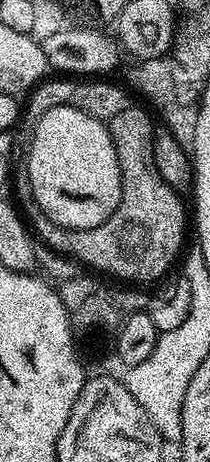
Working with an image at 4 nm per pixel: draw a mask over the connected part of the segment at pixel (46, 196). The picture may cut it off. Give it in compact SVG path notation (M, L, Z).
M72 106L54 107L53 110L46 111L46 115L42 115L41 119L34 128L32 133L32 146L28 149L28 185L30 196L33 201L38 203L38 207L47 217L54 223L58 223L67 229L89 229L90 227L98 227L106 219L110 219L110 215L118 207L120 196L122 195L122 179L120 178L120 168L118 167L118 155L114 151L114 143L109 126L103 120L91 117L86 111L76 110Z

